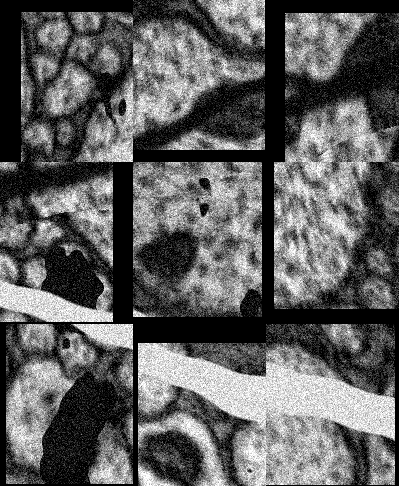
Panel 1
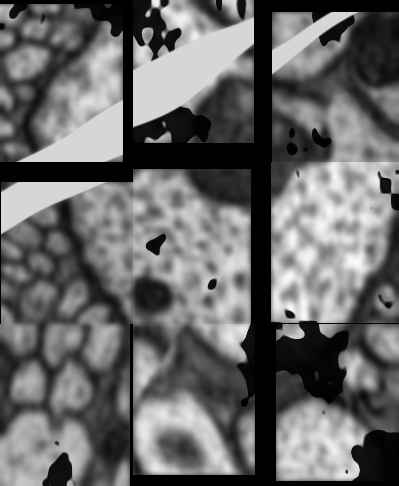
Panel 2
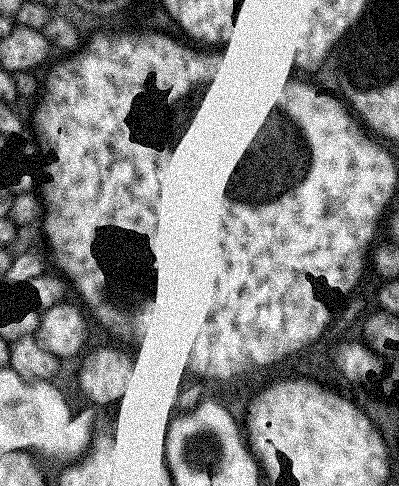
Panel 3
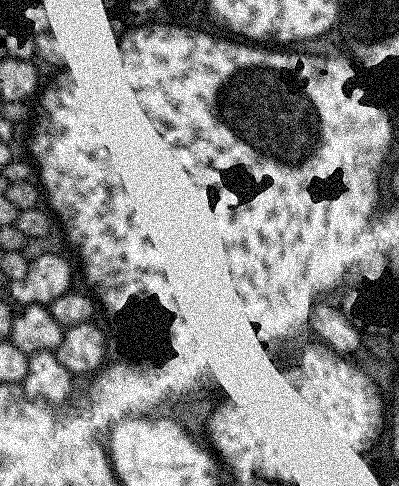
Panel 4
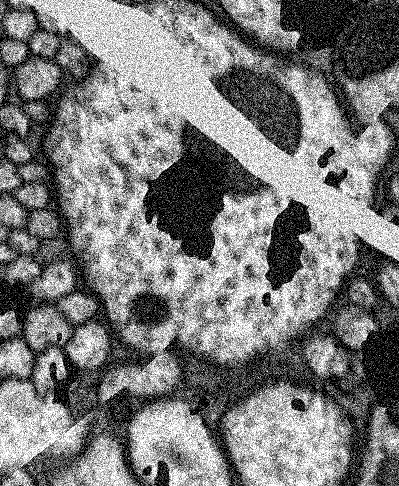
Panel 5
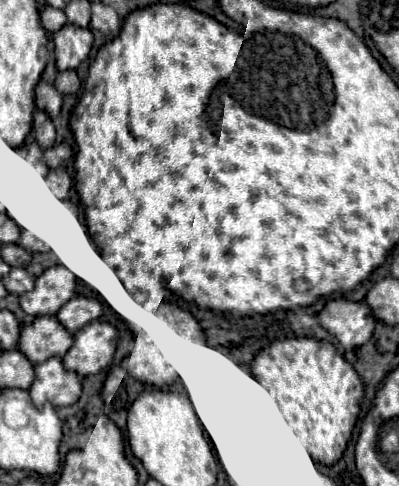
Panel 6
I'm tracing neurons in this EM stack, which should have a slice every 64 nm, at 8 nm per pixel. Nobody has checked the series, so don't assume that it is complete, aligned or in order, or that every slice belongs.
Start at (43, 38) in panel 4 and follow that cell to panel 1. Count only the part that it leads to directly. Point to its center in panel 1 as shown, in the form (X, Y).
(106, 64)

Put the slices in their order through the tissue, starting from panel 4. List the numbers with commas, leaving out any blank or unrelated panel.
4, 6, 5, 2, 3, 1

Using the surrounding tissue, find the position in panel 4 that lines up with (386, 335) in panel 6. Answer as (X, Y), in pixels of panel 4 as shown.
(375, 344)

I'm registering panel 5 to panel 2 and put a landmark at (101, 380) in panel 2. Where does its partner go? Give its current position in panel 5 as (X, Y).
(84, 376)

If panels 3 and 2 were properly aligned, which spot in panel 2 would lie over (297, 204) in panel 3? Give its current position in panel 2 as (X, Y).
(321, 172)

